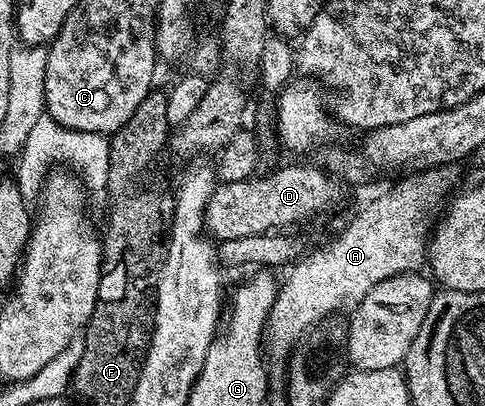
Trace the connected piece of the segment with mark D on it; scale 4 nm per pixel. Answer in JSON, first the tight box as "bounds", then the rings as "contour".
{"bounds":[205,163,343,241],"contour":[[[293,163],[290,167],[271,172],[263,179],[252,177],[230,183],[218,182],[207,201],[205,231],[214,240],[220,241],[267,235],[292,228],[289,227],[292,223],[301,223],[312,215],[321,215],[340,201],[343,183],[336,174],[333,175],[328,175],[321,167]]]}

